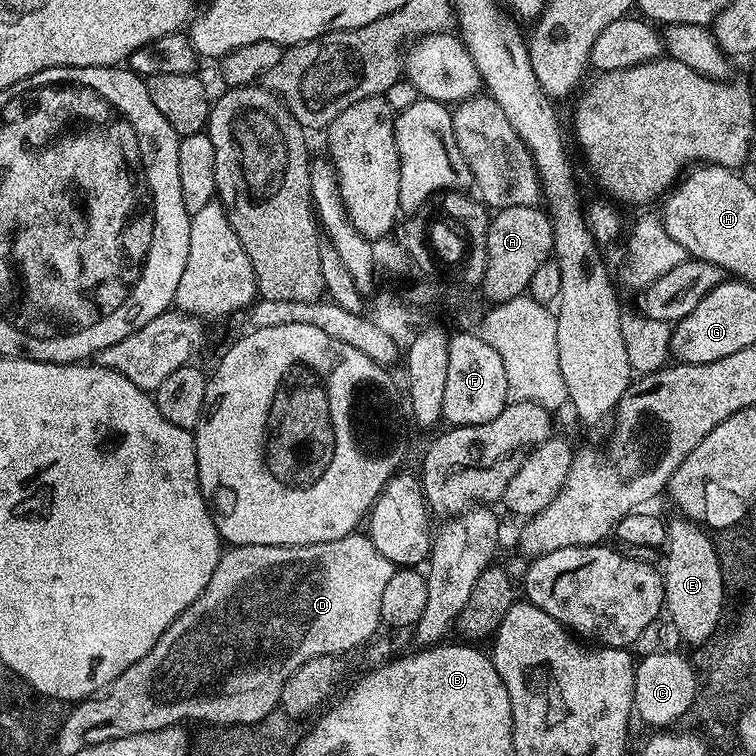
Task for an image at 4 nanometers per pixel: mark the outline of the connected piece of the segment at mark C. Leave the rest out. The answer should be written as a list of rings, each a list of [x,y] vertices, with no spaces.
[[[652,652],[649,656],[639,657],[636,673],[634,674],[634,702],[632,707],[637,717],[641,716],[648,724],[653,724],[653,729],[664,730],[675,720],[680,720],[684,715],[692,712],[692,703],[695,702],[698,689],[696,672],[692,668],[692,661],[687,655],[680,652]]]

